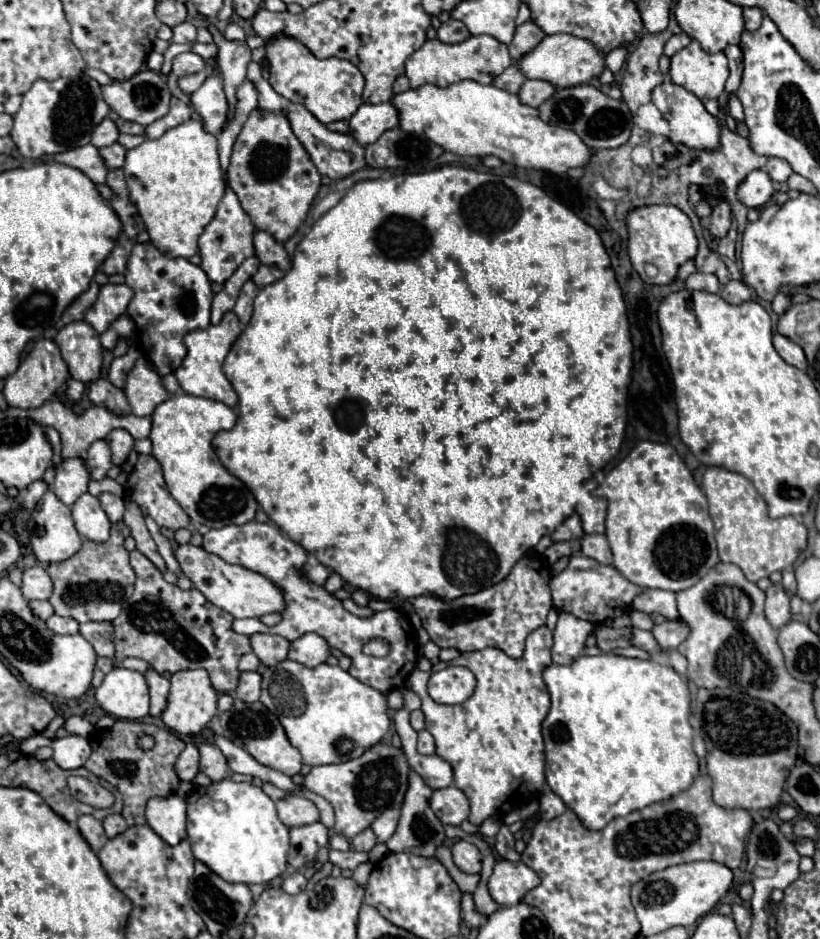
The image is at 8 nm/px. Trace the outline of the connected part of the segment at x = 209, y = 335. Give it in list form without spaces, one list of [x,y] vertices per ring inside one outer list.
[[[226,312],[224,318],[220,320],[220,324],[208,326],[204,330],[196,330],[196,332],[190,332],[190,334],[184,336],[184,346],[188,350],[188,354],[186,354],[182,366],[174,374],[176,374],[180,386],[186,394],[218,400],[218,402],[224,402],[230,408],[234,408],[238,404],[238,396],[236,396],[232,384],[228,382],[228,378],[222,372],[222,364],[224,364],[224,358],[230,352],[232,344],[240,336],[240,332],[242,332],[242,326],[240,326],[240,320],[236,318],[236,314]]]

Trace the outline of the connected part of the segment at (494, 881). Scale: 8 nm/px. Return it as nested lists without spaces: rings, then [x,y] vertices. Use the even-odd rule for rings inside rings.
[[[498,860],[488,880],[488,890],[490,896],[500,906],[510,906],[518,904],[520,898],[538,884],[540,884],[538,874],[532,868],[528,868],[524,862]]]

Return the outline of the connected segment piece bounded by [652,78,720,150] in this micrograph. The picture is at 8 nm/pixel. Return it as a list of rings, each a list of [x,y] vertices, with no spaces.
[[[668,78],[652,92],[654,106],[662,112],[666,122],[670,124],[670,140],[680,142],[692,150],[716,150],[720,146],[720,122],[716,116],[712,116],[700,98],[696,98],[692,92],[684,90],[682,86],[672,84]]]

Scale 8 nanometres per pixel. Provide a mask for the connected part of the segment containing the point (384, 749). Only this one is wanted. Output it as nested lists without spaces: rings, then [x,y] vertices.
[[[378,742],[368,748],[360,758],[314,766],[310,774],[304,778],[304,786],[322,798],[326,798],[336,812],[336,830],[352,840],[362,830],[370,828],[370,824],[380,816],[386,808],[400,808],[404,802],[404,792],[408,788],[410,764],[402,748],[394,748],[392,744]]]

